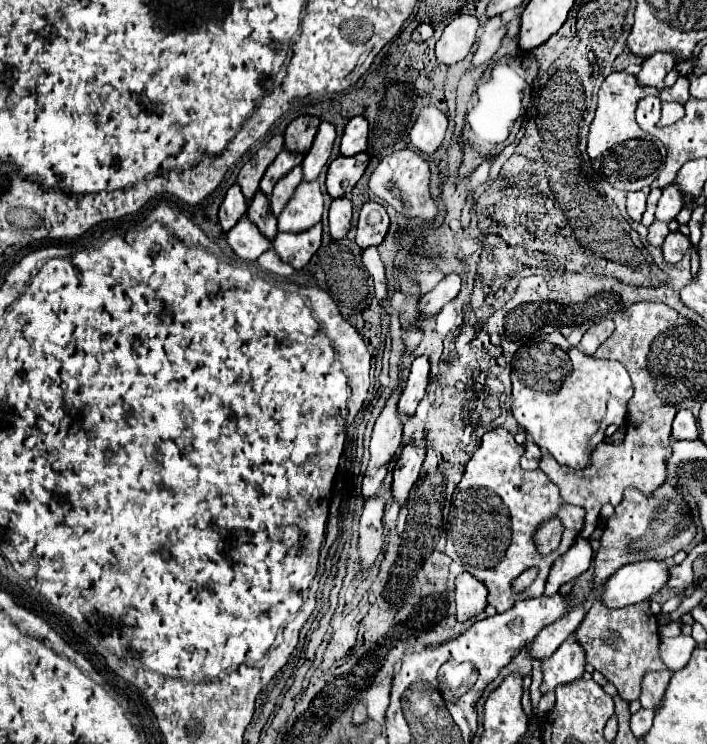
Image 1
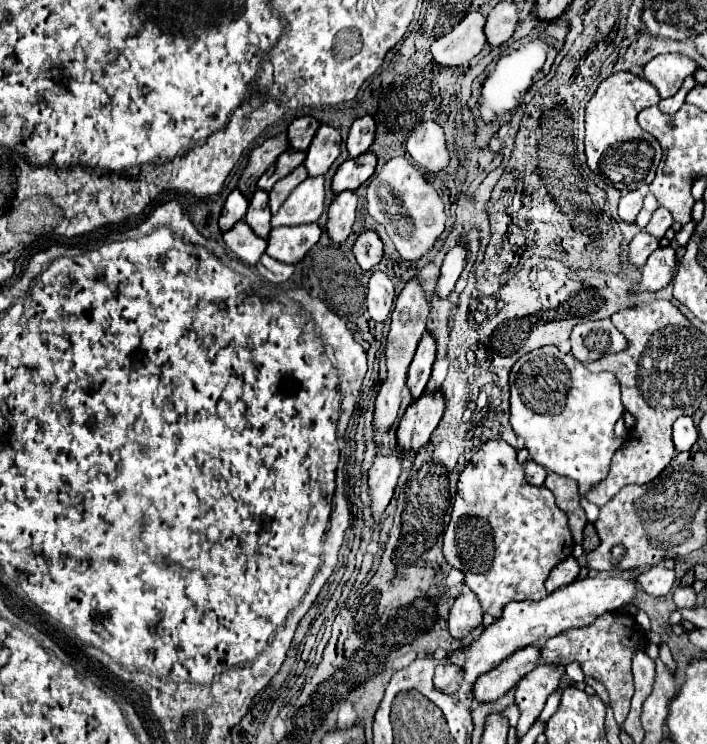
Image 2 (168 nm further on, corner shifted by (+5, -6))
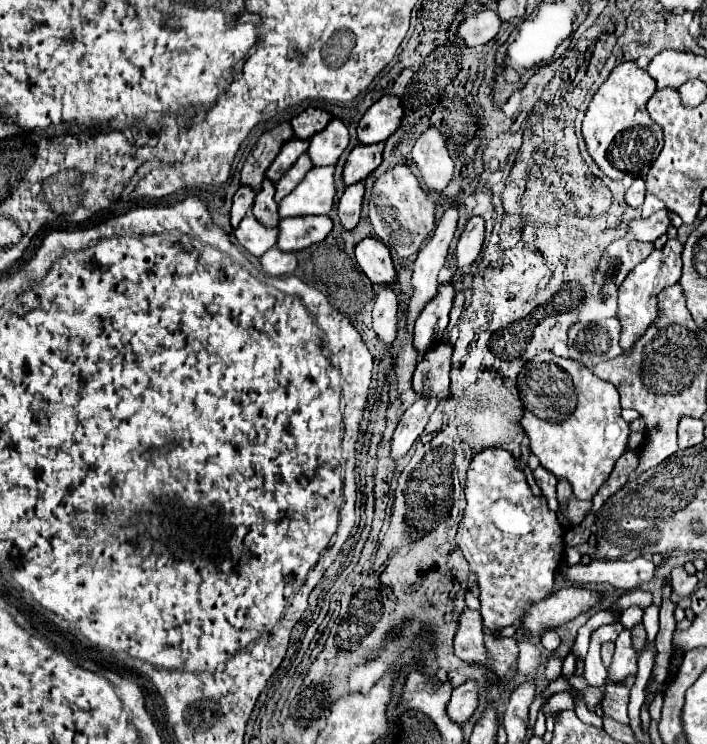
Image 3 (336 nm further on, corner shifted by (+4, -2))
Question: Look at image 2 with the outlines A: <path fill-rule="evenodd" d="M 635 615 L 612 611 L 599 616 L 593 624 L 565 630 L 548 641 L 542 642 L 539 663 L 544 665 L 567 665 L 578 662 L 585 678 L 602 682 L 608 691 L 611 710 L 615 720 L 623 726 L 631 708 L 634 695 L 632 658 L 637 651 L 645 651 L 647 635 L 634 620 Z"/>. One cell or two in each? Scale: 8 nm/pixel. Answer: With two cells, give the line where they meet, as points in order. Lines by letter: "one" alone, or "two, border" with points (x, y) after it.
A: one

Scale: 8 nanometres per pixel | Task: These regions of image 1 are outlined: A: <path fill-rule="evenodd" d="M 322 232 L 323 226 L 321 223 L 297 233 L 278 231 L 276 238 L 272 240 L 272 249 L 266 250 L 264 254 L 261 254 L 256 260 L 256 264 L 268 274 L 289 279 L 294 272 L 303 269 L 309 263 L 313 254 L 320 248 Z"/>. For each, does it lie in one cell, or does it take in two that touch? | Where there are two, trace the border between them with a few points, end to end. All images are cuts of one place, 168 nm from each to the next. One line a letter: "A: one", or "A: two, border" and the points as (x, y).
A: two, border (272, 249), (282, 260), (290, 263), (296, 270)

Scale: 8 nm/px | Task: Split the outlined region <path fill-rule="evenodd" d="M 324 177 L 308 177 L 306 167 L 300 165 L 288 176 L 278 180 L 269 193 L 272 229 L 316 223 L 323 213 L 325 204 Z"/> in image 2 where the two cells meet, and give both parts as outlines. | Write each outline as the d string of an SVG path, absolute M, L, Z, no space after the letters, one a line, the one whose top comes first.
M300 165L296 170L290 172L288 176L285 176L274 184L274 187L272 187L269 193L269 208L271 215L277 214L278 209L284 204L292 190L295 190L296 186L301 184L306 178L308 178L306 167Z
M308 177L298 184L277 214L271 215L272 229L316 223L325 204L324 177Z

